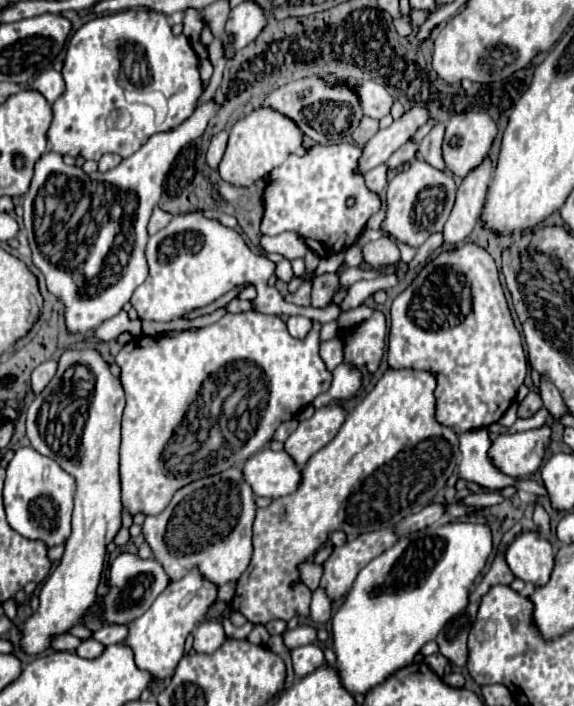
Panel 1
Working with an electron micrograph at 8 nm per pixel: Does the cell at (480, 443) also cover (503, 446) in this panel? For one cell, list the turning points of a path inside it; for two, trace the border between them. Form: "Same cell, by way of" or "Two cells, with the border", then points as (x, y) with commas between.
Two cells, with the border (493, 442), (489, 454), (490, 459), (494, 461), (494, 465), (507, 476), (529, 479)

